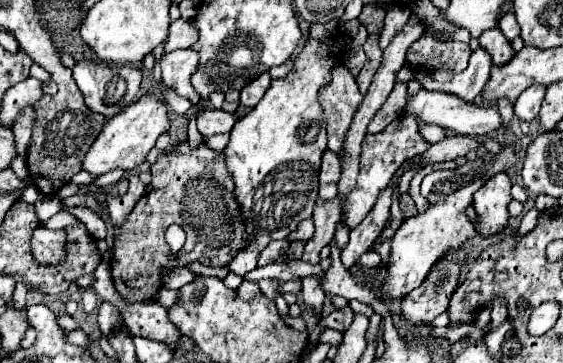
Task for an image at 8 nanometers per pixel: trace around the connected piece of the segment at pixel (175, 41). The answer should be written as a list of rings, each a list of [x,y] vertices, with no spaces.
[[[178,18],[170,24],[170,36],[166,42],[166,52],[174,52],[180,48],[190,48],[198,40],[198,28],[192,20]]]

